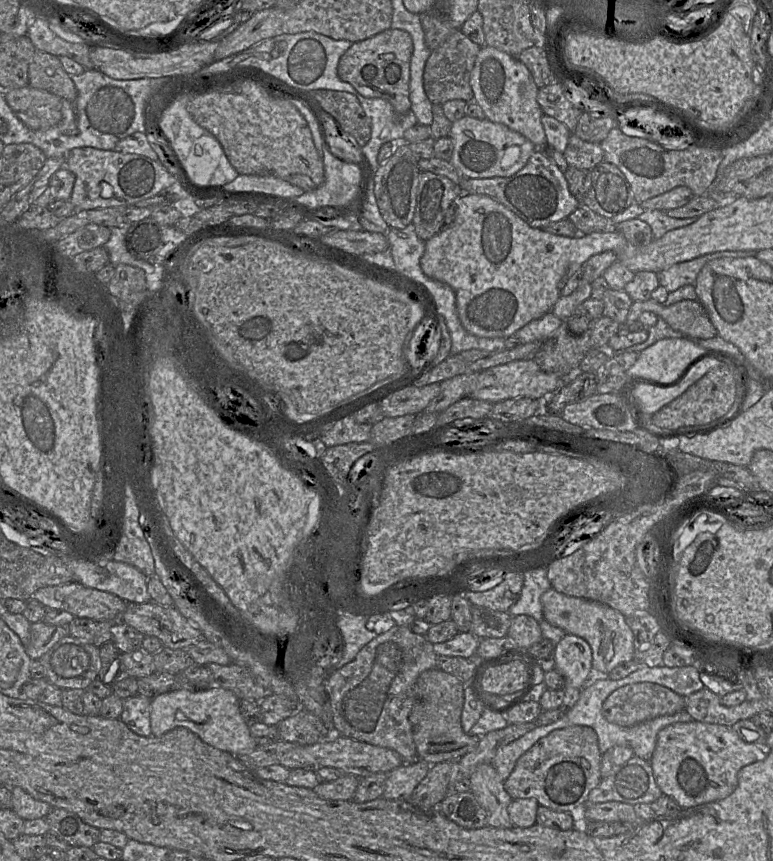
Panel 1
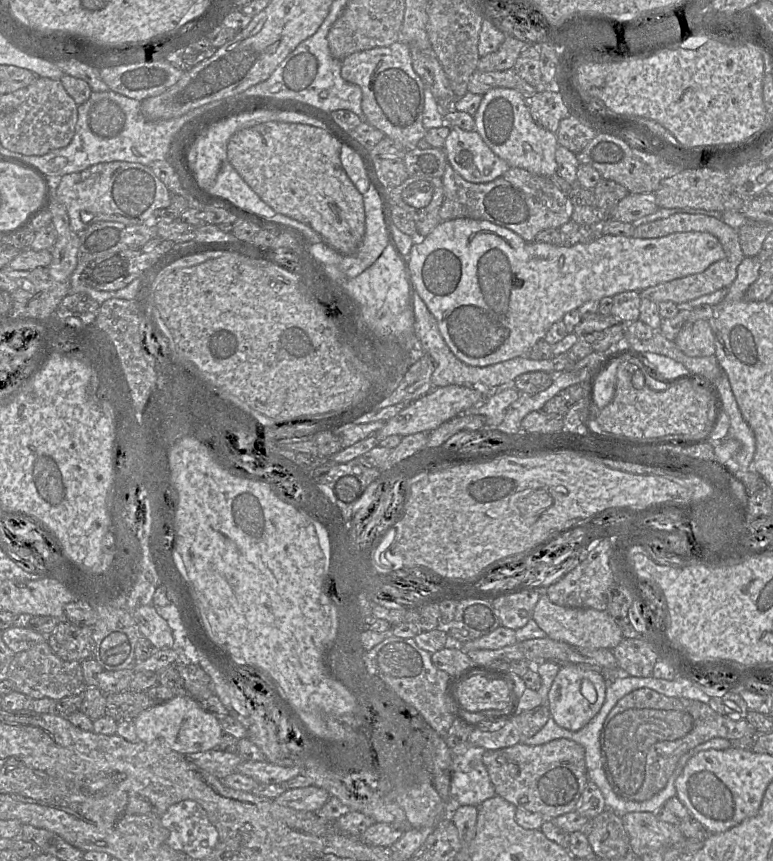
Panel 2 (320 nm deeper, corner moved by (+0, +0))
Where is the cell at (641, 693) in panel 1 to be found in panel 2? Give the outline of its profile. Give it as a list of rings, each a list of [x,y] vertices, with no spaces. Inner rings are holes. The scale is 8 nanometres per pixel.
[[[640,688],[622,697],[609,712],[601,730],[602,766],[611,790],[621,799],[642,802],[651,799],[665,788],[680,758],[698,745],[713,738],[724,738],[729,741],[755,733],[754,728],[742,718],[730,718],[715,712],[708,704],[687,698],[668,697],[650,688]]]

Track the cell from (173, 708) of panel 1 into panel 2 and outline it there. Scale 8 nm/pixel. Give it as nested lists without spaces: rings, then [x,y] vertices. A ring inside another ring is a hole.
[[[184,695],[155,703],[142,711],[134,723],[140,741],[164,741],[172,750],[185,756],[217,749],[224,734],[217,716],[205,711],[195,699]]]

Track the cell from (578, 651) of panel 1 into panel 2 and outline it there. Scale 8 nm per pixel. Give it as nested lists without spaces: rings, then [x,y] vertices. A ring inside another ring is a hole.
[[[588,664],[560,665],[548,693],[548,708],[560,727],[578,731],[600,711],[606,697],[608,678],[603,671],[592,670],[592,666]]]

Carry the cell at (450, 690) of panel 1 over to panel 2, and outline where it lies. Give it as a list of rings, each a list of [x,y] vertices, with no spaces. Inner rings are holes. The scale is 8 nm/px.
[[[560,738],[541,745],[518,743],[497,750],[486,750],[483,763],[496,795],[546,819],[575,811],[589,781],[585,749],[573,740]]]

